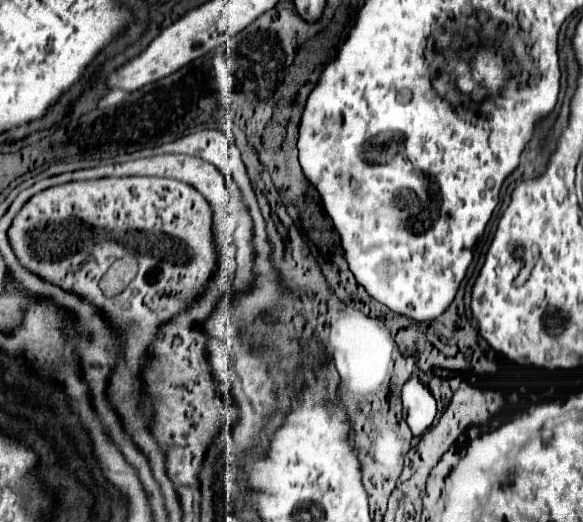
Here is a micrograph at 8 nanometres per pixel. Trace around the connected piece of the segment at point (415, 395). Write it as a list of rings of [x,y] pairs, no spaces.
[[[413,375],[405,385],[403,385],[403,411],[405,411],[405,421],[413,435],[423,435],[433,419],[435,419],[435,399],[433,395],[425,389],[425,385]]]

